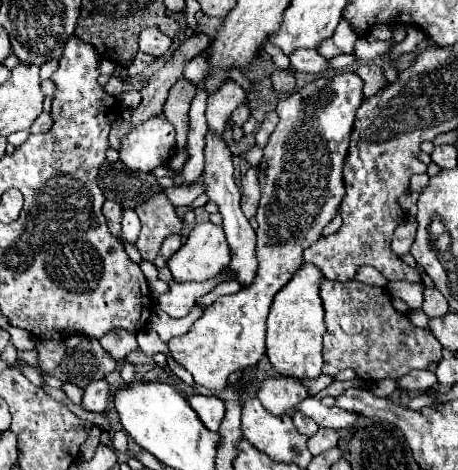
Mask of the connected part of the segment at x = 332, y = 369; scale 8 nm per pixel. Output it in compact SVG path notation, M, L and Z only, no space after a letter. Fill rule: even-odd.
M323 280L319 286L319 296L323 300L325 308L325 326L327 332L323 334L323 374L335 376L343 368L353 368L359 378L365 382L375 382L383 378L399 380L401 376L409 374L411 370L427 370L429 364L437 364L441 356L441 344L433 338L433 334L427 328L417 328L407 314L401 314L393 308L391 296L385 288L363 284L359 280L349 280L345 284Z

